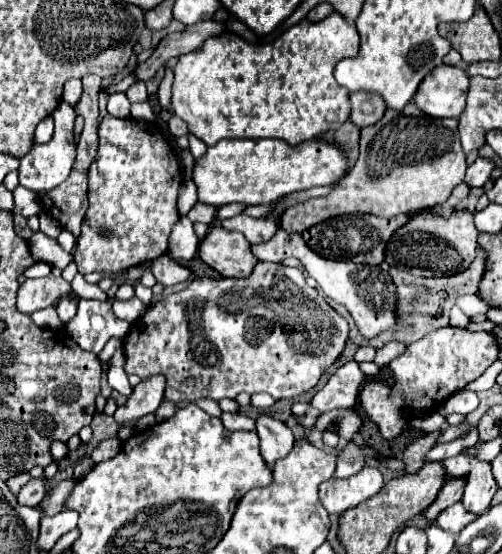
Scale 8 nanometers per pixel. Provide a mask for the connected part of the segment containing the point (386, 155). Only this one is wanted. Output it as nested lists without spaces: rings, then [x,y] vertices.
[[[409,102],[405,110],[387,110],[379,122],[375,122],[373,126],[361,128],[359,160],[353,166],[353,170],[331,190],[331,194],[325,198],[299,202],[287,208],[281,216],[279,226],[285,232],[301,234],[309,226],[319,224],[321,220],[341,216],[341,214],[373,214],[381,218],[393,218],[399,214],[409,214],[419,208],[443,204],[451,196],[451,190],[463,182],[463,176],[467,170],[465,158],[467,156],[461,148],[461,140],[457,132],[457,118],[431,118],[425,112],[421,112],[413,102]]]

